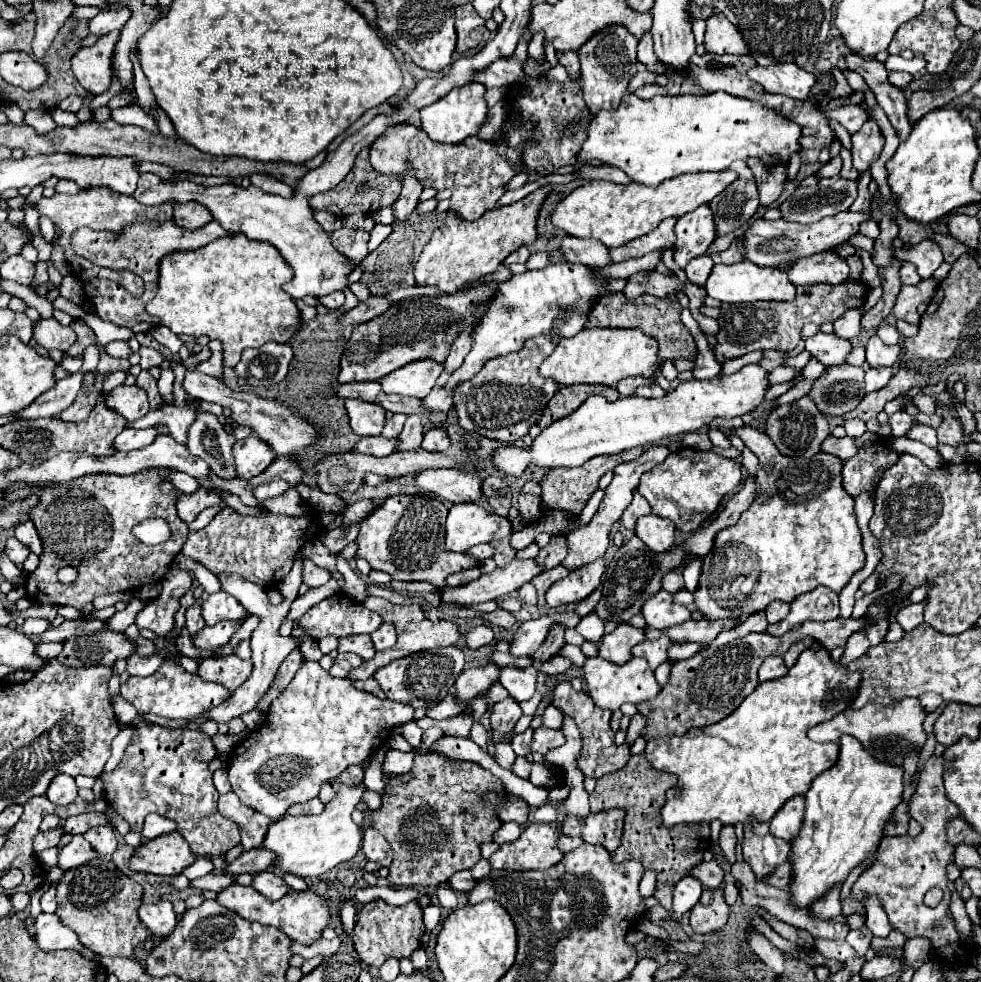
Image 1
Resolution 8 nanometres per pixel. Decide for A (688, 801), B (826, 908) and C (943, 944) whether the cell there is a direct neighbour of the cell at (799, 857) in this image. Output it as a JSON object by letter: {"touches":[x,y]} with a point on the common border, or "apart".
{"A":{"touches":[825,770]},"B":{"touches":[825,892]},"C":{"touches":[879,844]}}

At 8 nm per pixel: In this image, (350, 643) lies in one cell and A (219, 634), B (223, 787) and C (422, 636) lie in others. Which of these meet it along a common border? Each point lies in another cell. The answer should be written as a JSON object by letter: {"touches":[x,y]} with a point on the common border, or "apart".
{"A":"apart","B":"apart","C":{"touches":[370,657]}}

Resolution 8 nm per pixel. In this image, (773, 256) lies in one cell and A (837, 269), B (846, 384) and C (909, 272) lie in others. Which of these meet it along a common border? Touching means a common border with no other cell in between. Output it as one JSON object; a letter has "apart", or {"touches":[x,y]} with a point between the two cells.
{"A":{"touches":[814,253]},"B":"apart","C":"apart"}

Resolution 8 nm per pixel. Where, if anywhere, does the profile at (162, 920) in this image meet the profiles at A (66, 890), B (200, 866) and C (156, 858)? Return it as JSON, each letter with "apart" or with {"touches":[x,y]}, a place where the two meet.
{"A":{"touches":[141,920]},"B":"apart","C":"apart"}

